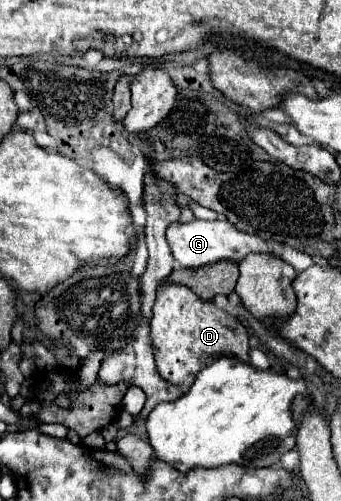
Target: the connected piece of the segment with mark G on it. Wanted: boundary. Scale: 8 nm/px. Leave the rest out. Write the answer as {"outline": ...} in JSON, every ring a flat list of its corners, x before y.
{"outline":[[194,219,192,223,184,223,184,225,182,223,172,223,168,227,166,237,168,237,168,243,172,247,174,259,182,267,204,267,204,265,218,263,218,261,240,263,248,253,268,253,268,255,274,255,272,247,268,247,264,239,238,231,226,219,216,219,216,221,198,221,198,219]]}

